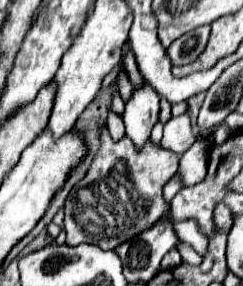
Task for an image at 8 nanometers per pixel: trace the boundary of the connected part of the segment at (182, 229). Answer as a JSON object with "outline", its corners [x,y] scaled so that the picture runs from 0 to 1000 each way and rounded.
{"outline":[[[757,769],[757,776],[733,776],[733,783],[708,776],[708,790],[716,790],[716,804],[724,804],[724,818],[733,818],[733,832],[741,832],[749,846],[782,853],[782,860],[823,888],[823,895],[848,888],[856,832],[823,818],[815,790],[807,790],[790,769]]]}

